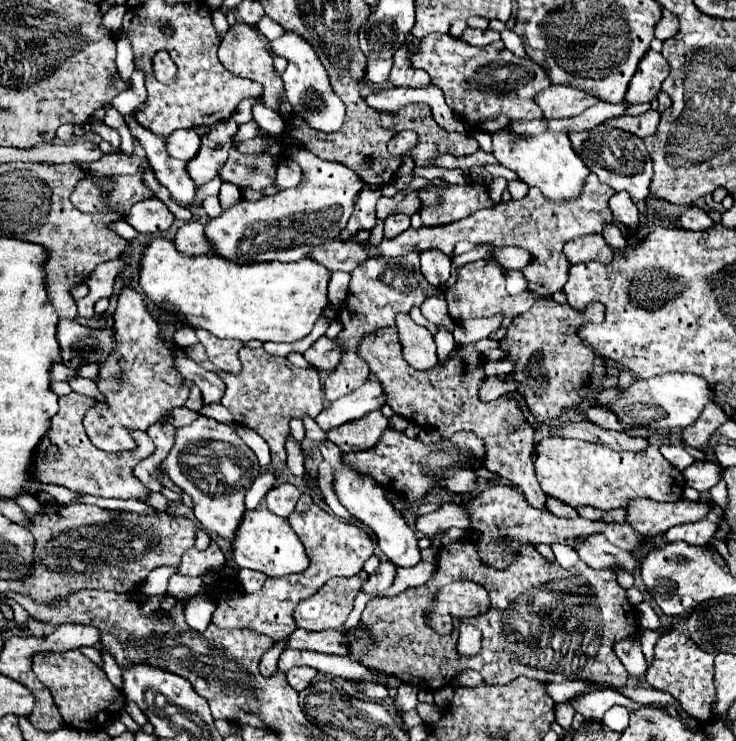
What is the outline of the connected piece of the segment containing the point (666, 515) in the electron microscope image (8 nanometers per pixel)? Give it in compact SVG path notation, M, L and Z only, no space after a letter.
M637 498L629 500L625 510L627 522L635 528L635 532L643 536L659 536L677 524L703 520L705 514L709 512L709 506L703 500L691 502L687 498L681 498L673 504Z

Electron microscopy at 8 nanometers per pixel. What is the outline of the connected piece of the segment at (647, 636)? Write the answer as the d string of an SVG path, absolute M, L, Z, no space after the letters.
M643 630L641 632L641 642L643 642L643 654L645 654L645 660L647 660L647 664L651 664L651 660L653 660L653 642L657 640L661 636L661 632L659 630Z

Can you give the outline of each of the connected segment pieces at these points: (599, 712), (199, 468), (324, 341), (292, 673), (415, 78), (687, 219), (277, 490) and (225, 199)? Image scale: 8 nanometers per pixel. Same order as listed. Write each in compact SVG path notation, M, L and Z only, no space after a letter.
M597 690L597 692L589 692L585 696L575 696L569 700L569 704L581 712L585 716L585 720L601 720L605 710L615 706L615 704L623 704L623 706L638 710L642 707L642 704L637 703L622 694L617 694L613 690Z
M197 418L189 426L177 428L175 444L163 460L161 470L193 500L195 518L227 542L235 538L237 526L245 512L245 492L259 474L257 456L237 436L235 428L215 422L211 418Z
M321 336L303 356L317 370L329 370L331 372L339 364L343 352L341 352L341 348L337 346L337 342L333 338Z
M291 668L287 674L287 682L295 688L295 690L305 690L313 678L317 676L317 672L313 668Z
M405 42L393 56L393 70L389 74L389 82L393 86L405 86L405 88L427 86L431 78L423 70L413 68L413 64L409 64L409 56L411 56L411 42Z
M689 206L689 210L685 210L679 216L679 224L685 230L705 230L709 226L713 226L713 220L707 216L707 212L699 206Z
M279 484L265 496L265 502L267 502L267 508L273 514L277 514L281 518L287 518L293 512L299 496L301 496L301 492L295 486Z
M222 183L219 192L219 201L223 210L233 206L241 200L241 190L233 184Z

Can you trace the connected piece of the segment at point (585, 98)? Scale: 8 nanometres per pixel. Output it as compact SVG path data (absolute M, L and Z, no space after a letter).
M553 84L545 92L535 96L537 106L543 110L545 118L571 118L585 112L599 100L583 90L569 88L565 84Z

